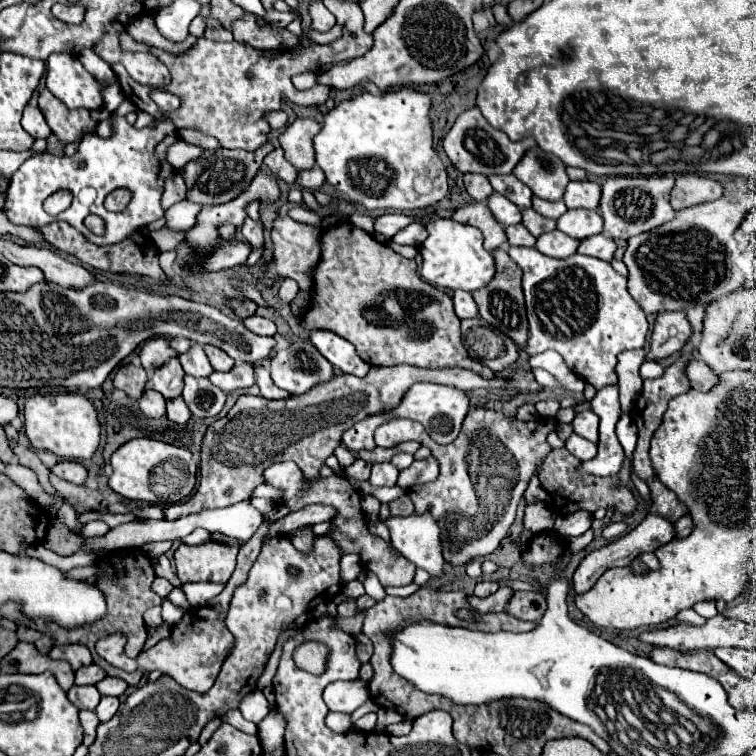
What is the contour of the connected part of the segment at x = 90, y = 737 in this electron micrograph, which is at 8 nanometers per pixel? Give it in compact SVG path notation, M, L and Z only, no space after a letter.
M81 710L79 712L79 718L81 718L81 724L85 728L85 738L83 738L83 744L85 746L91 746L95 742L95 730L99 726L99 718L95 712L91 710Z

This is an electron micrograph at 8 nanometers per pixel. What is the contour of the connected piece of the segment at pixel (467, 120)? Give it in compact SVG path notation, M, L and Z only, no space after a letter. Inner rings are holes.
M477 106L465 110L457 118L457 122L453 124L453 128L447 132L447 136L443 140L443 148L445 148L451 164L459 172L463 172L463 174L467 174L467 172L479 172L479 174L485 174L485 176L491 176L491 174L511 174L511 170L515 168L515 164L533 146L535 146L533 138L523 138L519 142L511 142L507 138L507 134L503 134L497 128L493 128L483 118L483 114L479 112Z

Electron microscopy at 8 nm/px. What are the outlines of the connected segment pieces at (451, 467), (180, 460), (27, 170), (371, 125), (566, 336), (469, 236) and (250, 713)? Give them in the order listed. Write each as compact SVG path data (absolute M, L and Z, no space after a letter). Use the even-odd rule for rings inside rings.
M477 406L469 410L461 434L451 444L437 444L419 422L407 418L383 422L375 430L375 444L389 448L405 440L417 440L431 448L431 454L439 462L439 478L413 486L409 496L415 504L415 512L423 514L429 510L437 520L445 560L449 564L467 564L477 556L491 554L505 538L537 462L551 452L547 436L555 432L555 428L557 420L551 418L537 416L531 422L523 422L515 416Z
M135 438L123 444L111 456L111 466L113 474L109 478L109 486L127 500L141 500L161 506L177 504L191 494L197 482L197 464L187 448L179 448L151 438Z
M111 114L111 117L113 136L109 140L103 140L99 136L85 136L77 152L69 158L59 158L49 152L43 152L43 154L35 154L33 158L21 164L21 168L11 178L7 202L3 208L13 224L45 226L55 220L67 220L97 246L107 246L107 244L117 244L137 228L143 228L149 222L163 218L163 208L161 208L163 184L167 176L175 174L173 166L167 164L165 160L165 150L179 140L177 128L169 120L157 120L157 126L153 130L135 130L124 116ZM117 188L129 190L131 202L123 212L109 212L105 210L103 200L109 192ZM59 190L69 190L73 194L73 202L59 216L49 216L43 210L43 202ZM89 214L101 216L103 222L107 222L105 234L93 234L91 230L85 228L83 220Z
M397 86L387 90L383 96L373 96L363 92L351 100L341 102L331 112L325 114L321 132L315 136L317 164L325 172L327 182L337 190L349 194L351 202L365 206L367 210L417 210L427 208L447 196L447 172L433 150L433 126L429 118L431 98L409 86ZM355 160L355 172L351 172L349 162Z
M511 246L509 256L523 270L523 292L525 292L527 320L529 320L529 342L525 352L533 356L549 348L557 350L563 356L565 364L597 390L601 386L617 384L617 374L615 374L617 354L631 348L643 348L647 336L645 312L627 292L625 286L627 278L617 274L609 262L593 256L573 254L565 260L557 260L541 254L537 248L519 248L519 246Z
M437 218L431 224L427 224L427 230L429 238L419 246L423 256L421 266L423 280L439 288L467 292L475 292L487 286L487 282L491 282L491 278L495 276L495 258L491 252L483 248L483 234L479 234L479 228L457 224L451 218Z
M255 690L255 692L251 692L251 694L247 694L243 698L239 710L241 710L241 714L243 714L245 720L251 720L251 722L259 724L261 718L265 718L265 714L269 712L269 702L263 696L263 692Z

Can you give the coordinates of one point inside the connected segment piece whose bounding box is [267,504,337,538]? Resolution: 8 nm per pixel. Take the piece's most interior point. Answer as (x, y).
(315, 513)

